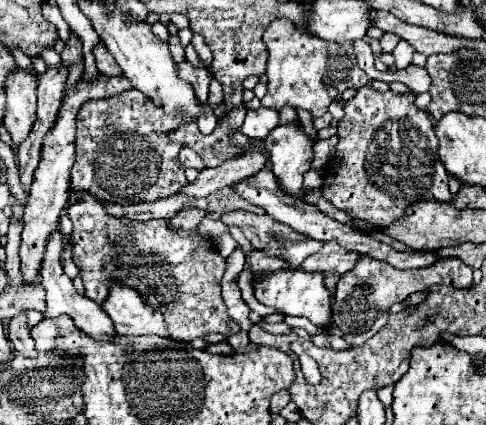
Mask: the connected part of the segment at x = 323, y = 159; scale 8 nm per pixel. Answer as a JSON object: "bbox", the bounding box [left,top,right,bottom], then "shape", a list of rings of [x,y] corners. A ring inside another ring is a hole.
{"bbox":[311,135,337,170],"shape":[[[336,135],[328,139],[318,139],[313,146],[314,159],[311,168],[319,170],[326,166],[335,156],[337,143]]]}

